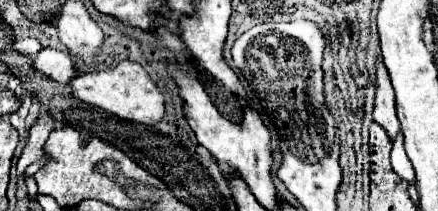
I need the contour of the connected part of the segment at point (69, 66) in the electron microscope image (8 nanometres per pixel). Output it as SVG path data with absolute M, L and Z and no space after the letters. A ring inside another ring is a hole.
M44 48L36 54L36 58L32 62L32 68L36 72L40 72L42 76L52 78L52 80L62 82L62 84L68 84L76 76L72 56L68 52L50 50L50 48Z

